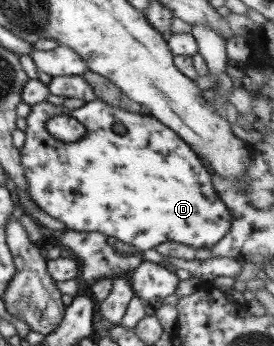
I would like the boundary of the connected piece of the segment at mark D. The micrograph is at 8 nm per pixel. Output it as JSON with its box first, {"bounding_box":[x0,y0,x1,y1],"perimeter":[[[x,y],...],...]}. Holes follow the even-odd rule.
{"bounding_box":[20,101,232,253],"perimeter":[[[93,101],[85,103],[81,108],[70,110],[62,106],[54,106],[50,102],[42,102],[41,104],[32,105],[32,111],[26,118],[26,142],[20,149],[20,158],[22,158],[22,168],[24,168],[24,174],[26,174],[27,190],[31,200],[40,209],[44,210],[48,216],[64,222],[66,229],[75,230],[78,232],[101,232],[106,234],[107,237],[114,236],[117,240],[122,240],[124,244],[129,244],[138,249],[140,253],[149,248],[156,248],[162,243],[180,243],[186,246],[192,246],[192,248],[211,248],[216,245],[216,242],[220,238],[224,238],[226,233],[232,226],[232,214],[228,211],[225,203],[217,196],[217,192],[214,191],[214,184],[212,184],[212,175],[207,170],[206,166],[202,164],[202,159],[189,148],[189,144],[182,138],[179,138],[170,128],[167,128],[151,115],[144,115],[141,113],[135,114],[134,112],[127,112],[127,110],[115,108],[110,104],[102,101]],[[67,115],[75,120],[78,120],[84,129],[86,135],[76,142],[61,142],[55,140],[52,136],[48,135],[45,130],[45,120],[49,120],[54,116]],[[114,124],[122,124],[124,126],[124,134],[120,132],[114,132]]]}

